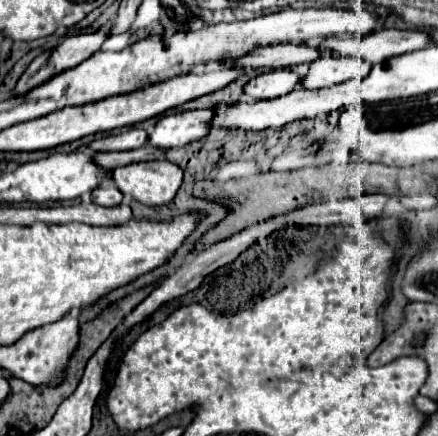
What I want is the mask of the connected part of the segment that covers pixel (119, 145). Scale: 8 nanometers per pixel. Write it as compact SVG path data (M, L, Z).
M128 129L128 131L118 131L112 135L106 135L102 139L90 141L84 149L94 151L94 153L106 153L106 151L128 151L128 149L138 149L146 145L146 131L142 129Z

